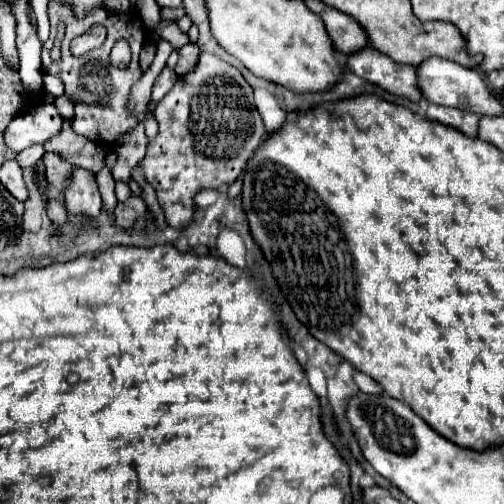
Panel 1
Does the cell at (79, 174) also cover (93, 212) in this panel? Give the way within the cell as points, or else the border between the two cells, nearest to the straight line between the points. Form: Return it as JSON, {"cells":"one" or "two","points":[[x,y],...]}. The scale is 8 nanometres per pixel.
{"cells":"one","points":[[86,200]]}

